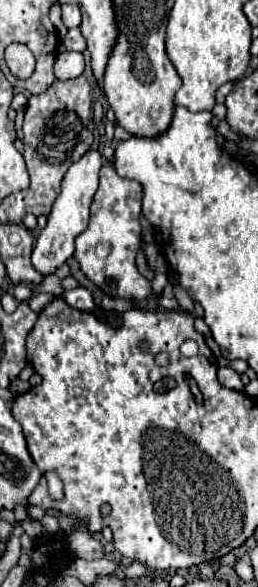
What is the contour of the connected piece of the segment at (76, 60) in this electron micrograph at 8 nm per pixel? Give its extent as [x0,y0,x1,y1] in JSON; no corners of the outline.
[54,51,84,81]

